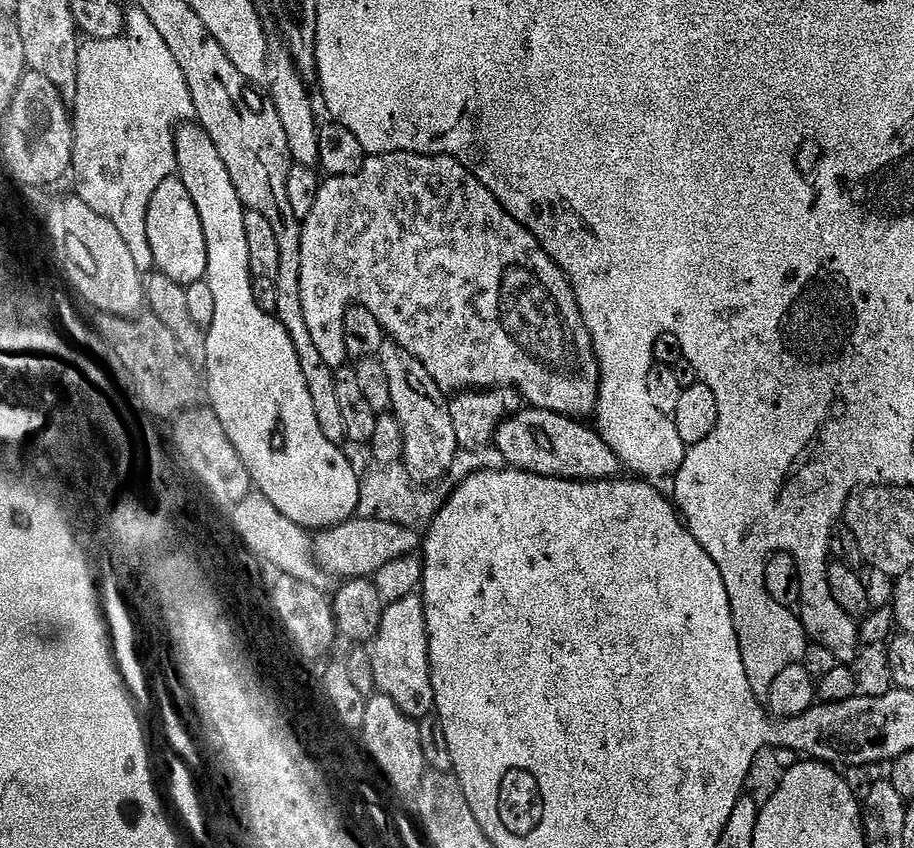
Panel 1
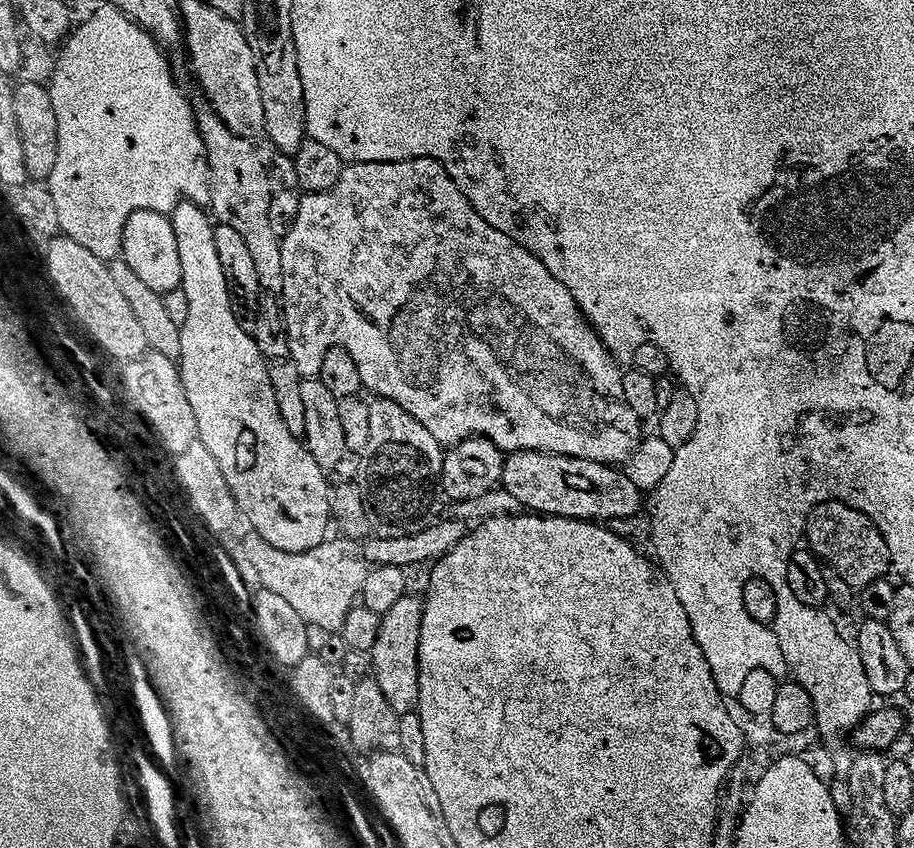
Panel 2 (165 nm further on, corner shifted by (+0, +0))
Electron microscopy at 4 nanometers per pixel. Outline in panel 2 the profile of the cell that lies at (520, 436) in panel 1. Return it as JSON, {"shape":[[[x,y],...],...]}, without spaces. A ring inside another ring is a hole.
{"shape":[[[513,452],[509,455],[505,462],[504,478],[502,483],[503,490],[509,492],[518,503],[521,509],[527,510],[532,514],[542,516],[561,516],[562,518],[570,518],[571,520],[586,520],[589,522],[612,522],[608,520],[628,520],[631,516],[636,516],[640,512],[640,500],[642,493],[638,490],[638,486],[634,486],[634,482],[630,482],[627,471],[617,470],[611,464],[599,464],[598,462],[586,462],[582,458],[570,458],[569,456],[553,456],[551,452]]]}

